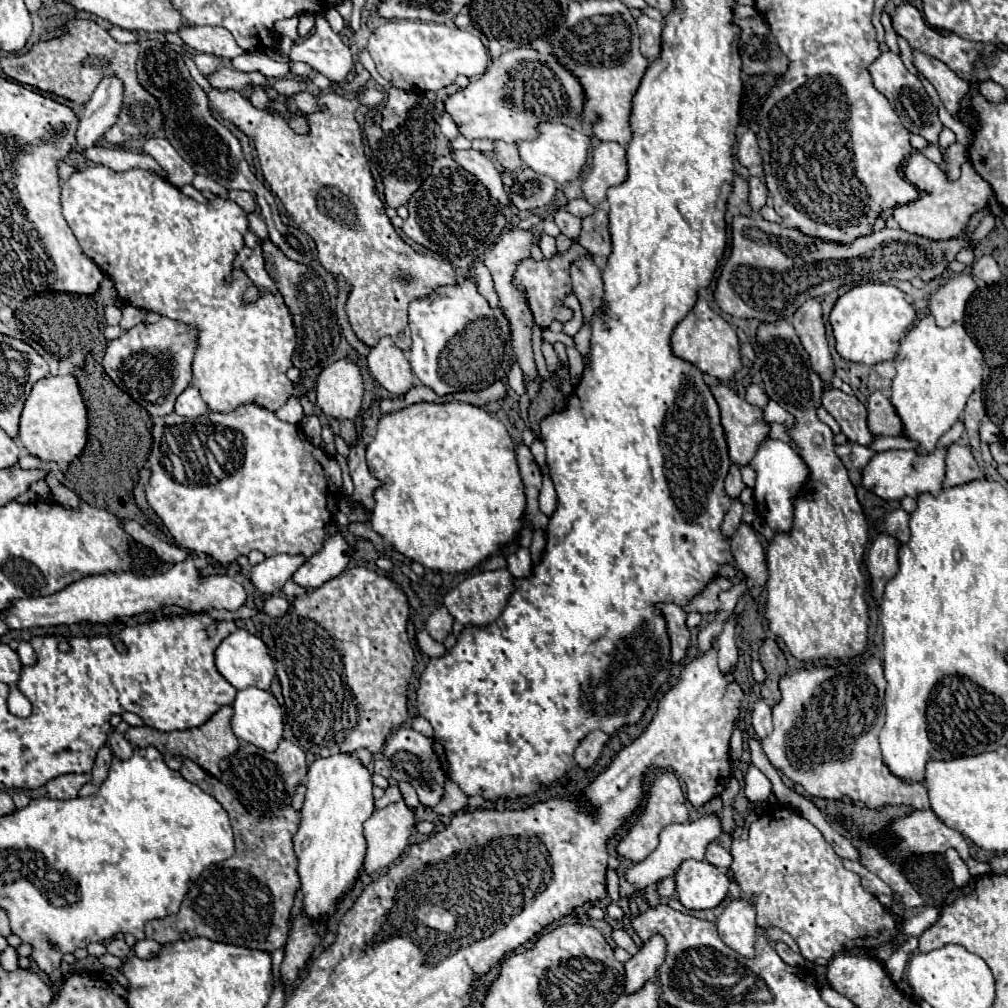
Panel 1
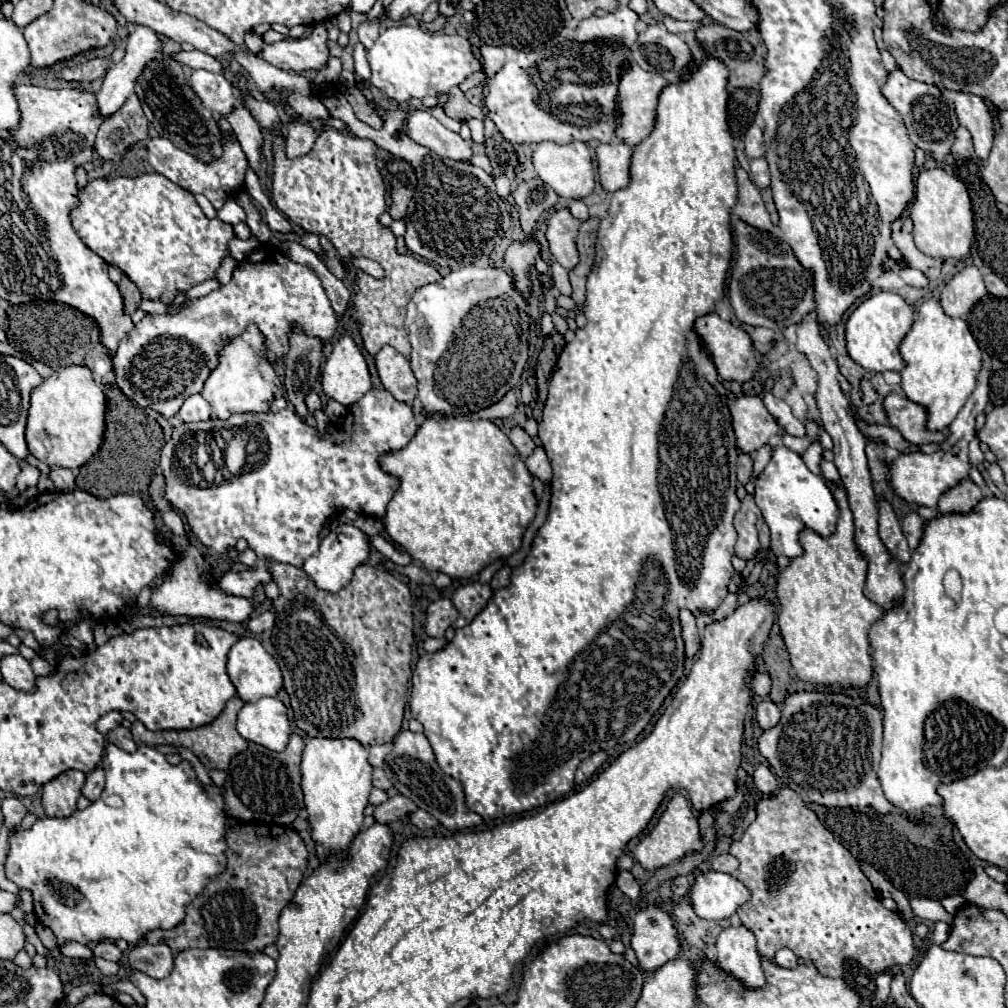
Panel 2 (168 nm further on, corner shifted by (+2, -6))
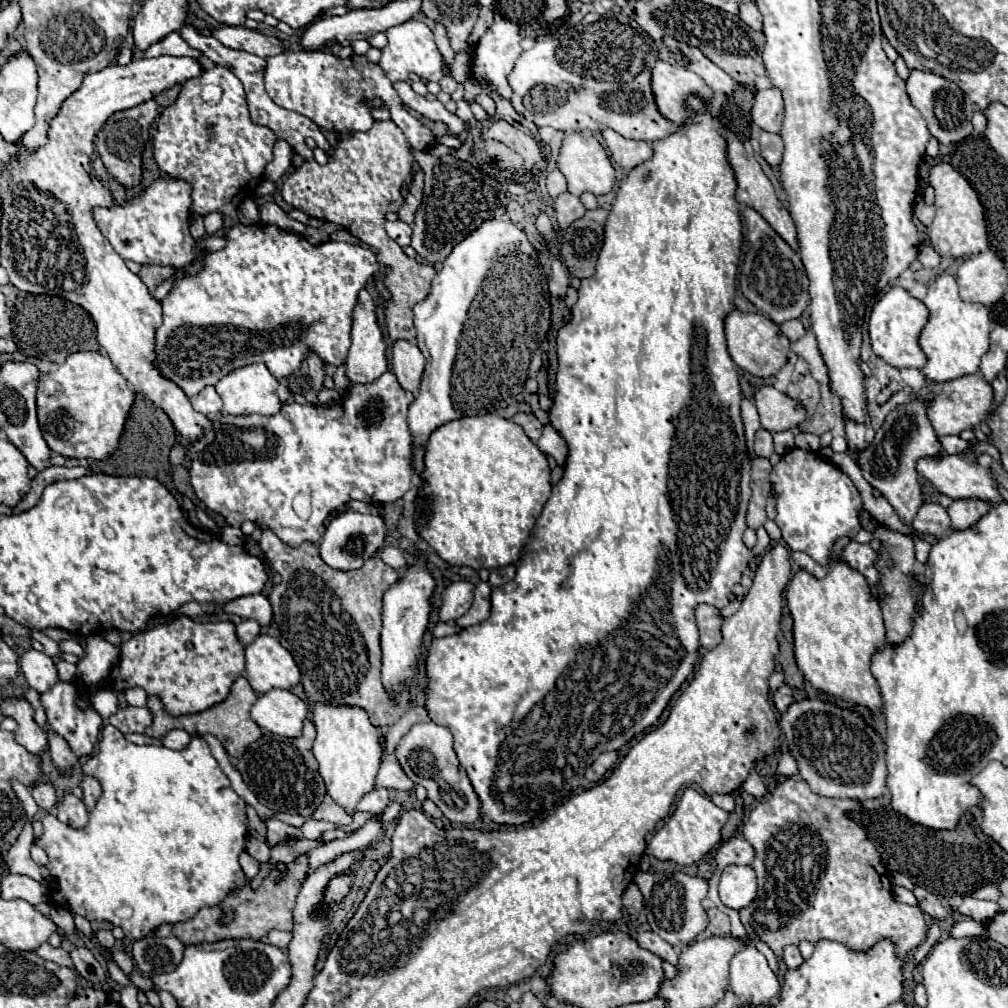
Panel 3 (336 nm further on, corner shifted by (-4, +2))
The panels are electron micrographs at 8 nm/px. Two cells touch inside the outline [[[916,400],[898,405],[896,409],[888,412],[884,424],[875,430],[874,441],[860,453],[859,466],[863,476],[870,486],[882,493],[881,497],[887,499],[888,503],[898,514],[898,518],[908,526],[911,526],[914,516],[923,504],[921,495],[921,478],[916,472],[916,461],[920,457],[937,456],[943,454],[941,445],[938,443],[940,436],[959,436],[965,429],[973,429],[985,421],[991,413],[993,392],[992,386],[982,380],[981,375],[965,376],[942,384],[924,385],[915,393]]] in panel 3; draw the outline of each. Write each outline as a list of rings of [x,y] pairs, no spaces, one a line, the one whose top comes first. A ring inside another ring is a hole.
[[[981,375],[965,376],[942,384],[924,385],[915,393],[916,400],[927,405],[928,420],[937,438],[940,436],[959,436],[965,429],[973,429],[985,421],[991,413],[992,386],[982,380]]]
[[[917,400],[898,405],[896,409],[888,412],[882,427],[875,430],[874,441],[860,453],[859,466],[866,481],[882,493],[881,497],[887,499],[898,518],[908,526],[911,526],[916,512],[923,504],[922,479],[916,472],[916,461],[920,457],[944,453],[928,420],[926,407],[927,405]]]

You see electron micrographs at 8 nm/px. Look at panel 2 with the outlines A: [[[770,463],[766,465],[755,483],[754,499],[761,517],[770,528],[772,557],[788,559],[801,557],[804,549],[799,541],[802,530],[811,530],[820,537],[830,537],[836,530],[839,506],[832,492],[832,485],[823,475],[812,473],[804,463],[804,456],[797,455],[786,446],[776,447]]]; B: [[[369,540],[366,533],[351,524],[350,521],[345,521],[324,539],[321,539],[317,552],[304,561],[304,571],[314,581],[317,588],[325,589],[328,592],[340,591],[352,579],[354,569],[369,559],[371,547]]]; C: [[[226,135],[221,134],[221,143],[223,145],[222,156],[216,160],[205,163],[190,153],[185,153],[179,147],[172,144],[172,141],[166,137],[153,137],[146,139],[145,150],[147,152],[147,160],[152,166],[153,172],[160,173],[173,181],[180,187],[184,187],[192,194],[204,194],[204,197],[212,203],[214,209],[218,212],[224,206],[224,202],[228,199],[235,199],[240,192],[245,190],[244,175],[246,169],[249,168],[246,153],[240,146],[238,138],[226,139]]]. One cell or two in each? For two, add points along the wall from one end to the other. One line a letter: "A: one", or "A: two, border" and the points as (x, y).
A: one
B: one
C: one

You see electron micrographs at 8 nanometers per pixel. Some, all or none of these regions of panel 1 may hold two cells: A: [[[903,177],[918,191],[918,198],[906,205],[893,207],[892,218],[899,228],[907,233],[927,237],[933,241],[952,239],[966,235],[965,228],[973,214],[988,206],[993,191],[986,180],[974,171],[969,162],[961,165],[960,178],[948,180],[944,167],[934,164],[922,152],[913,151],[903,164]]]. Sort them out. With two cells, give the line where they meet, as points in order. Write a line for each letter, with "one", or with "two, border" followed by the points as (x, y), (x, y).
A: one

